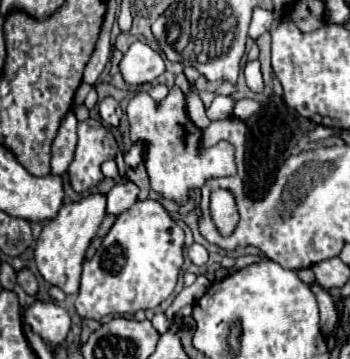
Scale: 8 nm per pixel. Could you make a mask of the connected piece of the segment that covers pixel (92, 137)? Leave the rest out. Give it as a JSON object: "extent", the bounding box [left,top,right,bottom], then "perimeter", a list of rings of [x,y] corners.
{"extent":[69,118,117,192],"perimeter":[[[93,118],[79,122],[77,134],[79,134],[79,142],[77,142],[75,158],[69,166],[69,180],[73,190],[83,192],[93,188],[103,178],[99,166],[103,160],[115,156],[117,140],[107,128],[103,128],[101,122]]]}

